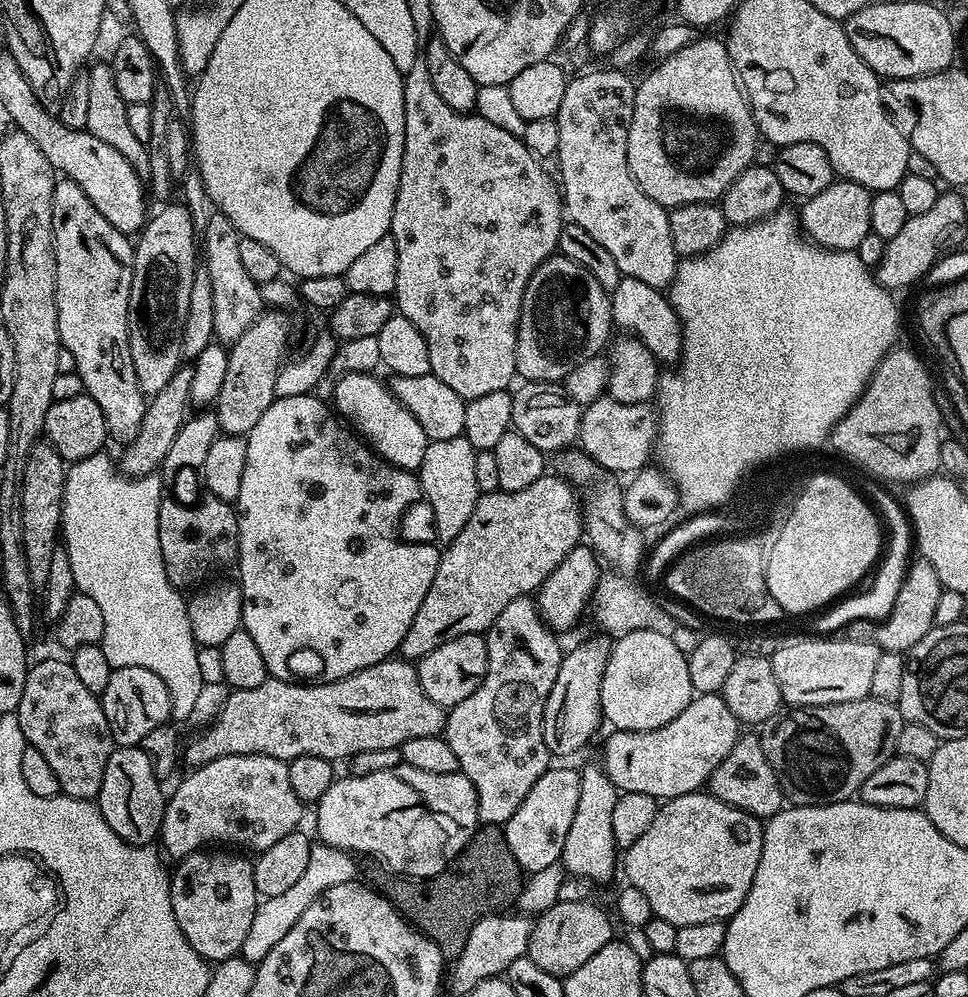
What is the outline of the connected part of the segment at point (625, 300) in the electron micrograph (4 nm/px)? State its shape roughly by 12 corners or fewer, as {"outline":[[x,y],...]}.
{"outline":[[623,276],[613,323],[660,363],[679,361],[680,320],[659,289]]}

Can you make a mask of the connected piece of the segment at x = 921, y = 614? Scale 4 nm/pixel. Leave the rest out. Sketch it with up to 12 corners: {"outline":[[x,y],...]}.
{"outline":[[923,558],[909,563],[883,620],[847,625],[850,640],[909,653],[934,626],[942,585]]}

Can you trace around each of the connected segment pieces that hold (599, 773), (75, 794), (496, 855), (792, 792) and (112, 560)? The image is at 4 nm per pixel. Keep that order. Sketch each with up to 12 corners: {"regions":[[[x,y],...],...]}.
{"regions":[[[603,763],[579,769],[565,873],[618,872],[613,815],[618,789]],[[64,660],[31,665],[16,717],[61,793],[95,801],[113,750]],[[503,827],[435,876],[365,860],[363,879],[448,962],[520,898]],[[891,700],[789,707],[762,750],[793,805],[853,799],[891,760]],[[68,468],[60,530],[110,666],[154,670],[171,719],[206,682],[158,542],[159,475]]]}

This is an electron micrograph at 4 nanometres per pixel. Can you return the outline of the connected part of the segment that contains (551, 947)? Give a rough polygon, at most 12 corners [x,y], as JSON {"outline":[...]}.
{"outline":[[562,898],[535,917],[527,956],[569,976],[614,939],[613,917]]}

